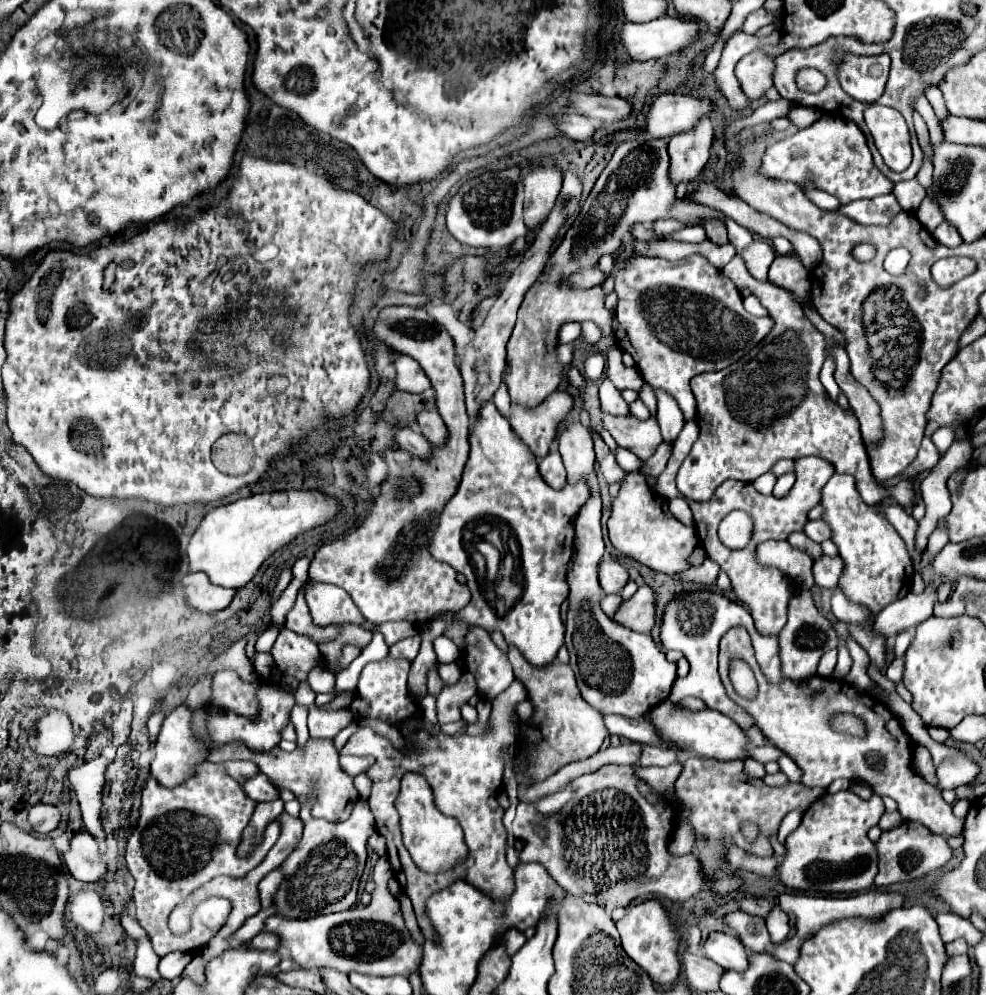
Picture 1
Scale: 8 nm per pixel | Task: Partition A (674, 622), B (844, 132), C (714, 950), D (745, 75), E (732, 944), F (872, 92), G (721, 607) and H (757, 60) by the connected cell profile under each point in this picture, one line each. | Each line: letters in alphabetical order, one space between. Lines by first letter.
A G
B
C E
D H
F

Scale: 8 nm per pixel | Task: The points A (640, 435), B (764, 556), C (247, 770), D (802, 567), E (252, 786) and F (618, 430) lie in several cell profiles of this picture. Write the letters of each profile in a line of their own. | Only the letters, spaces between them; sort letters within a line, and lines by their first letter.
A F
B D
C
E

